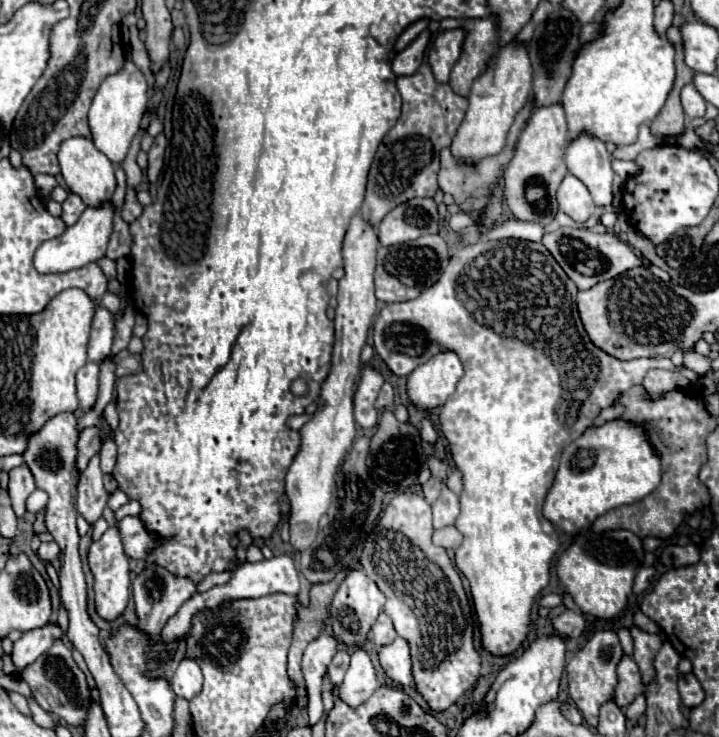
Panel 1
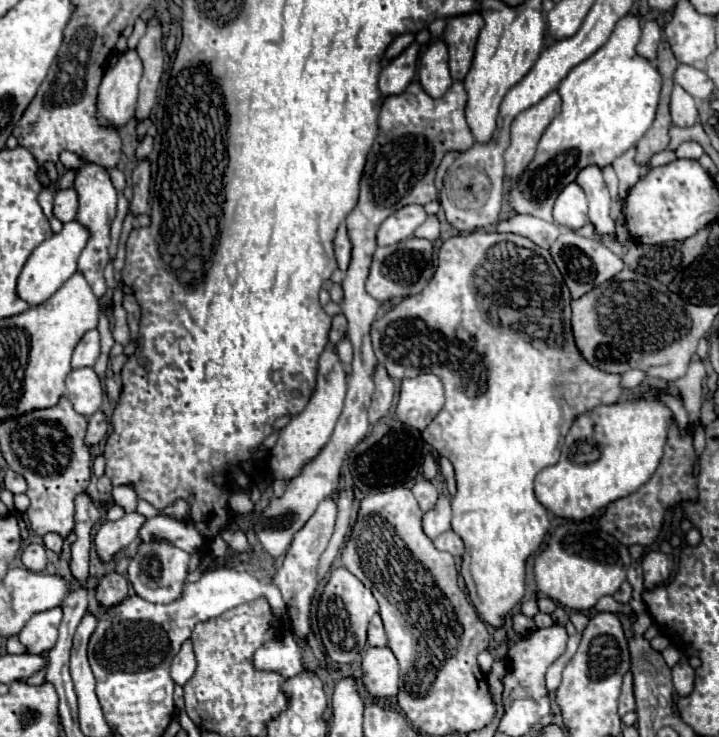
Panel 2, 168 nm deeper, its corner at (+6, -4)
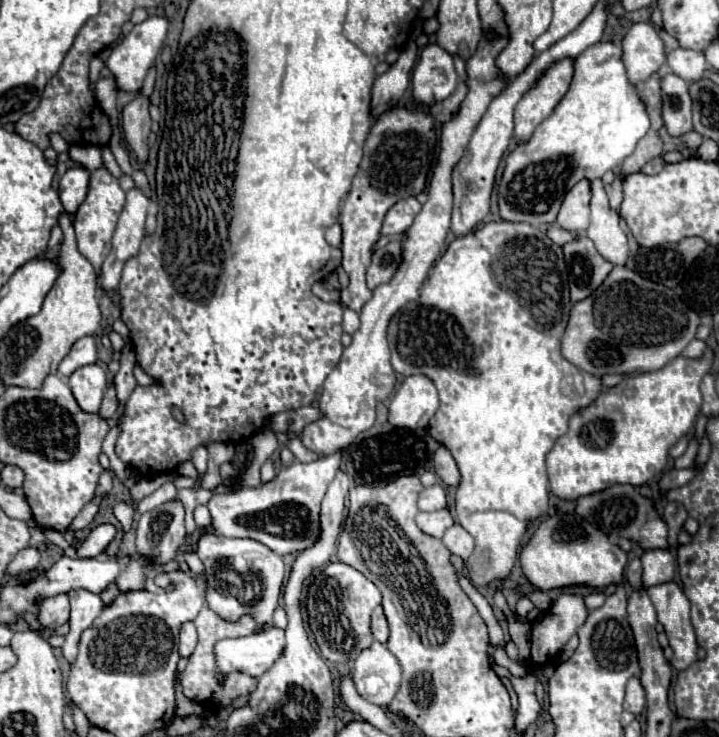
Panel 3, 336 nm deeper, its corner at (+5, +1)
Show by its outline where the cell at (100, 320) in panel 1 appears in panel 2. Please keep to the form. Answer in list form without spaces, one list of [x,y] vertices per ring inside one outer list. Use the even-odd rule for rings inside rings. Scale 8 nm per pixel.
[[[90,330],[82,336],[78,342],[74,356],[72,356],[72,368],[84,368],[84,366],[94,366],[100,356],[100,334],[98,330]]]

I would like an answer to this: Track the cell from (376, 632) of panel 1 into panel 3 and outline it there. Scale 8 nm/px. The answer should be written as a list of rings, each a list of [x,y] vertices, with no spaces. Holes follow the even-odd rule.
[[[381,605],[375,607],[375,611],[373,611],[371,631],[373,631],[373,637],[379,643],[387,643],[387,639],[389,639],[389,627],[387,627],[387,619],[385,619],[385,613],[383,613],[383,607]]]

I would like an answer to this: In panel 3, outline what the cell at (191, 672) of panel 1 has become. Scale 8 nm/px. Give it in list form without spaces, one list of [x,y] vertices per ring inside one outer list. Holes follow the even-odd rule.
[[[187,621],[181,625],[181,635],[179,635],[179,653],[181,657],[189,657],[197,645],[197,631],[193,621]]]

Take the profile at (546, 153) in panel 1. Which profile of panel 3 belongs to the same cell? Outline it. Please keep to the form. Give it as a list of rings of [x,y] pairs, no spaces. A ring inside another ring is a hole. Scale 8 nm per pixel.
[[[565,57],[557,63],[551,63],[537,83],[521,97],[515,107],[515,139],[523,141],[529,139],[535,127],[551,115],[559,99],[567,93],[571,79],[573,79],[573,61]]]

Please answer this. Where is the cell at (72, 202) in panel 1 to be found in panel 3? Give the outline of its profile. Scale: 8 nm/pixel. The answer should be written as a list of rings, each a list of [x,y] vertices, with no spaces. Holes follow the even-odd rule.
[[[71,167],[59,181],[59,197],[69,215],[73,215],[85,201],[89,191],[89,171],[85,167]]]

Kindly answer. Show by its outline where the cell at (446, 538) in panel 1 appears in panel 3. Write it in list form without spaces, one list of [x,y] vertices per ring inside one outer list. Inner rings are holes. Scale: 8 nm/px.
[[[455,523],[451,529],[445,531],[445,535],[443,535],[443,545],[445,545],[451,553],[459,555],[461,559],[467,559],[467,557],[473,553],[473,547],[475,547],[473,537],[471,537],[461,525],[457,525],[457,523]]]

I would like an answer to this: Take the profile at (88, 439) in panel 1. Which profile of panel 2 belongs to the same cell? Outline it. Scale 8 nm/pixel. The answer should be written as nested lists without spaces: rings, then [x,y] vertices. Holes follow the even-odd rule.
[[[96,412],[90,416],[88,420],[88,430],[86,430],[86,444],[92,448],[96,446],[104,436],[106,436],[106,430],[108,430],[108,422],[106,422],[106,416],[102,412]]]

